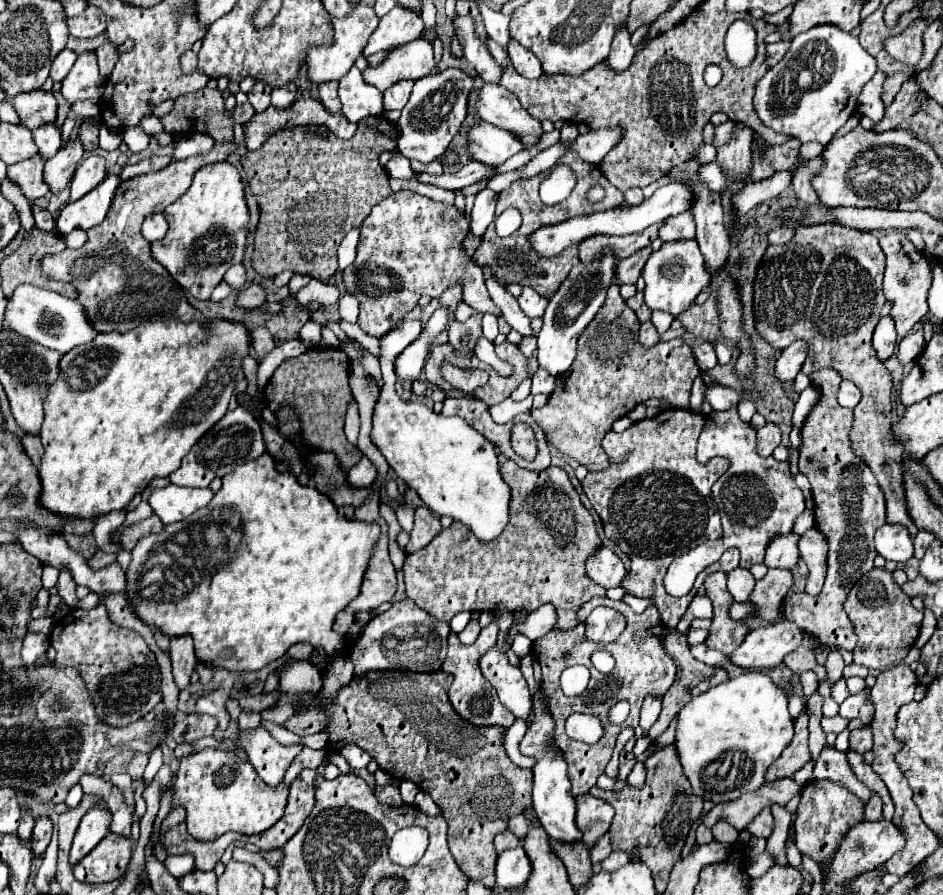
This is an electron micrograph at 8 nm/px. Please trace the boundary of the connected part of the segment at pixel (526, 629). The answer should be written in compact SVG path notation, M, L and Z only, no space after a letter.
M542 605L540 609L536 609L536 613L530 613L524 621L514 621L508 635L506 635L506 647L510 649L512 640L518 633L530 637L532 641L544 637L548 631L554 629L554 607L552 605Z

